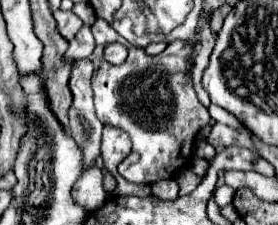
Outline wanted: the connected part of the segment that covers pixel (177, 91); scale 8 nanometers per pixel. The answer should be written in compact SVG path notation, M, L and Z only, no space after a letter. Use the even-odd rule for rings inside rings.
M96 20L92 26L96 48L90 54L94 64L92 90L98 118L124 130L132 140L132 152L120 162L118 172L132 184L154 184L164 178L172 178L180 166L188 166L194 152L194 136L202 126L210 122L208 110L198 102L192 88L192 80L184 78L192 66L184 66L194 50L188 50L184 42L172 42L158 56L146 56L142 48L128 46L128 58L120 66L112 66L102 58L102 48L110 42L124 44L104 20Z

